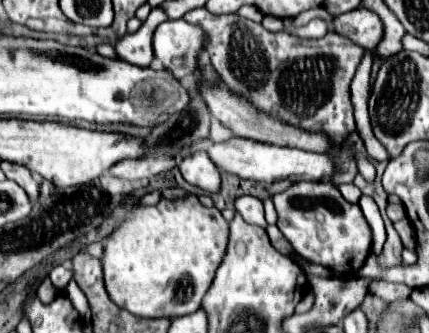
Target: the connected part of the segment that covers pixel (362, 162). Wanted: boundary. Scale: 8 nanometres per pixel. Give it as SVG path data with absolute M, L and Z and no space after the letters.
M358 155L358 171L360 171L360 175L370 183L370 181L374 181L374 177L376 177L376 169L374 169L374 165L364 157L364 155Z

